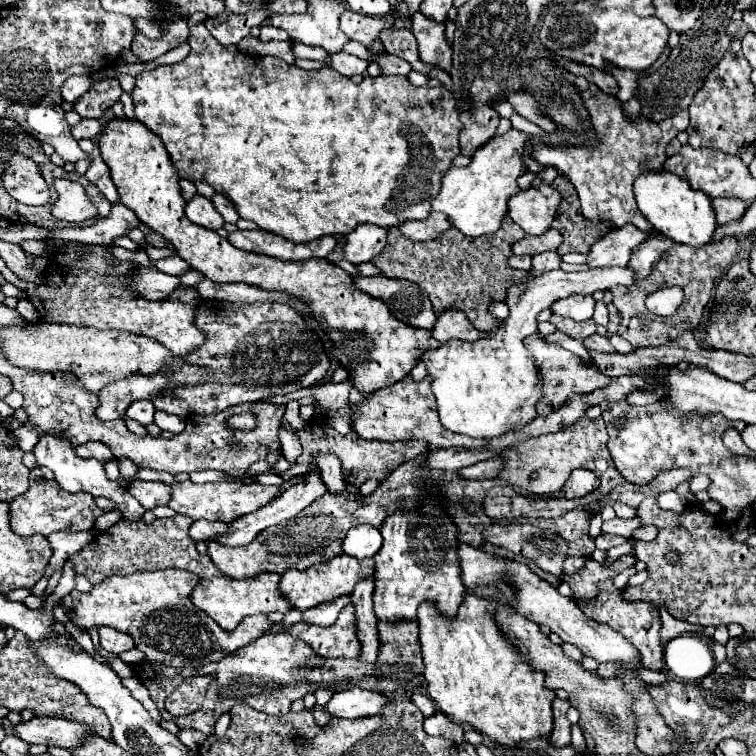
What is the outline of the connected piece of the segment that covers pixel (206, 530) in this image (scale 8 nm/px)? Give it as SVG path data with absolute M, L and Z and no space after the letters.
M200 520L200 522L194 522L190 526L190 538L194 542L200 542L200 540L208 540L210 536L214 534L224 534L228 532L228 524L222 524L222 522L208 522L208 520Z

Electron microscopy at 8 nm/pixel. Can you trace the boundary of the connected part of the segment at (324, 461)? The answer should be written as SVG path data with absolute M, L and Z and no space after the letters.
M316 454L314 464L320 468L322 480L328 486L330 494L342 494L346 490L342 466L340 466L340 460L334 454Z

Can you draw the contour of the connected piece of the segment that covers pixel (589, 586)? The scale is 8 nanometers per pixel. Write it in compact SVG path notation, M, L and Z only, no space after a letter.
M632 554L618 558L612 566L604 566L590 558L584 564L584 568L580 568L574 576L564 576L564 578L568 578L566 584L570 584L574 592L574 600L578 602L578 606L588 618L600 624L608 624L612 626L612 630L618 630L620 634L624 634L624 638L628 638L628 642L632 642L632 646L636 646L636 650L640 652L640 660L644 668L662 670L664 668L664 646L660 638L662 622L660 622L658 608L646 602L624 602L620 598L622 592L612 586L612 580L620 572L620 568L630 568L634 564L636 564L636 558Z

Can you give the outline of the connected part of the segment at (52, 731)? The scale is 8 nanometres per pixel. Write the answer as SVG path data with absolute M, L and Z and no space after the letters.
M34 716L28 722L22 720L12 730L16 738L28 744L46 744L46 746L54 744L66 750L78 746L84 736L92 734L88 726L82 722L66 718L40 718L40 716Z

